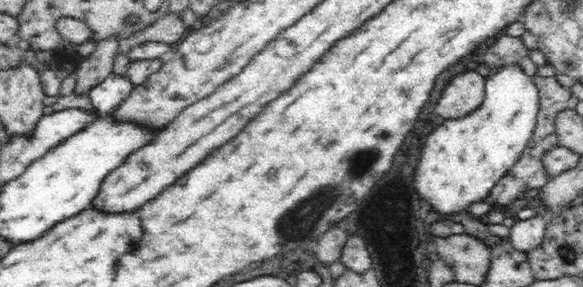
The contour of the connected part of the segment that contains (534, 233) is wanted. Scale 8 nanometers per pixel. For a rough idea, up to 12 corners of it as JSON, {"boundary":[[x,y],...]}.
{"boundary":[[521,214],[510,228],[516,249],[528,252],[542,244],[544,216]]}

